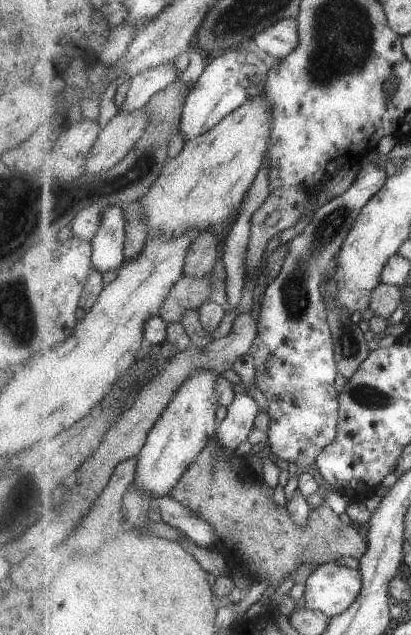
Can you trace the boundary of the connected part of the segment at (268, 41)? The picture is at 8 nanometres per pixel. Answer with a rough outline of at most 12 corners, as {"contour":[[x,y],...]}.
{"contour":[[286,18],[254,42],[284,59],[300,47],[299,21]]}

